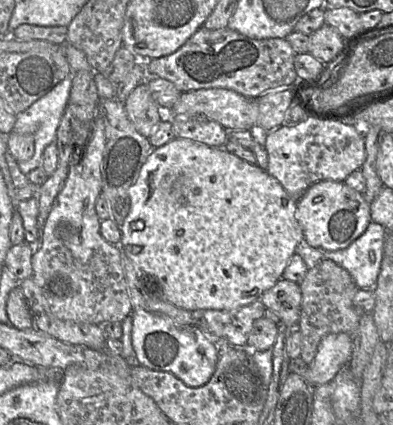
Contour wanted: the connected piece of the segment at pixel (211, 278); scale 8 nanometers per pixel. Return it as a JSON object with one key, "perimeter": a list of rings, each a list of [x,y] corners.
{"perimeter":[[[177,137],[163,146],[153,147],[141,167],[136,182],[130,186],[128,193],[130,211],[120,227],[122,233],[120,248],[136,268],[156,284],[160,296],[164,300],[190,312],[208,309],[229,311],[260,300],[261,295],[282,278],[286,266],[295,254],[297,245],[304,238],[303,231],[296,218],[297,201],[292,199],[279,181],[267,171],[229,153],[224,147],[211,147],[192,139]]]}

